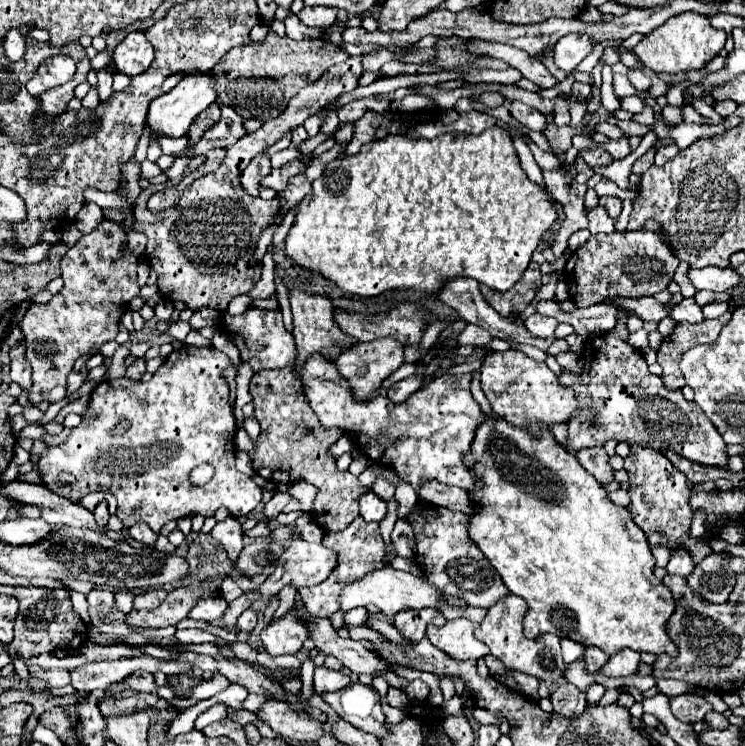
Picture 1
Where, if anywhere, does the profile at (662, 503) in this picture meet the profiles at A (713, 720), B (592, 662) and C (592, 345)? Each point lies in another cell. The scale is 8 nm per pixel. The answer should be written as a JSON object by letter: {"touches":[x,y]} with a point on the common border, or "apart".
{"A":"apart","B":"apart","C":{"touches":[647,446]}}

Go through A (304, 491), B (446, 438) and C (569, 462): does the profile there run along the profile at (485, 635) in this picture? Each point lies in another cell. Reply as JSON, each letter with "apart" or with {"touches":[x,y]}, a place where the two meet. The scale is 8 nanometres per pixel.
{"A":"apart","B":"apart","C":{"touches":[524,617]}}

